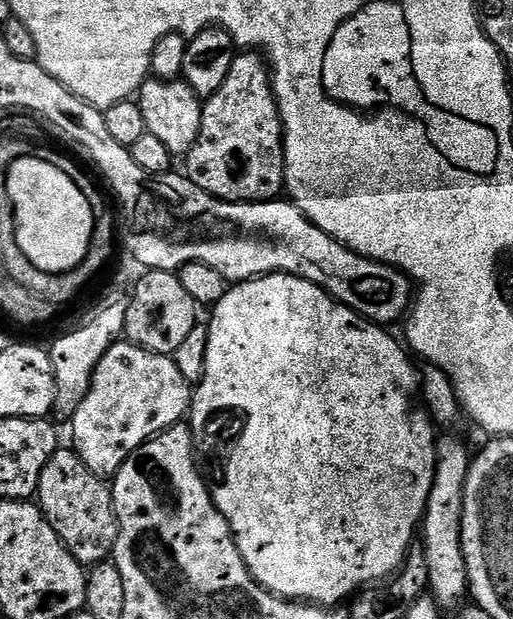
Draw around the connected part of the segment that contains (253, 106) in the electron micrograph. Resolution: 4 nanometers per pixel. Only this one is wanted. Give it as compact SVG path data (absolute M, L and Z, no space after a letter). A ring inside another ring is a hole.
M244 50L237 54L234 58L234 66L230 66L230 74L226 74L226 82L222 82L222 87L219 88L213 96L207 97L207 99L203 101L202 107L204 113L202 114L202 126L198 134L198 142L194 142L194 146L186 157L186 163L188 163L186 175L188 179L194 182L194 186L206 190L206 194L216 196L219 200L255 202L258 200L277 199L286 188L286 129L280 120L278 97L272 92L272 77L265 57L256 50Z

